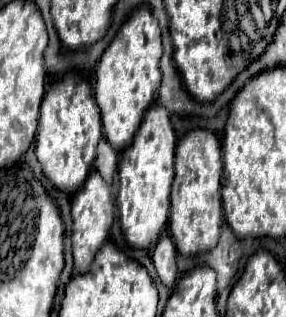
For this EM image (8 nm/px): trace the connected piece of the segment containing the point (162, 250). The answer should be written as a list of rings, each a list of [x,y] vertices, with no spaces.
[[[163,235],[153,249],[153,263],[155,263],[159,279],[163,281],[163,285],[167,289],[173,289],[175,283],[177,283],[177,277],[179,277],[175,257],[177,257],[177,251],[175,251],[175,245],[173,245],[171,237]]]

